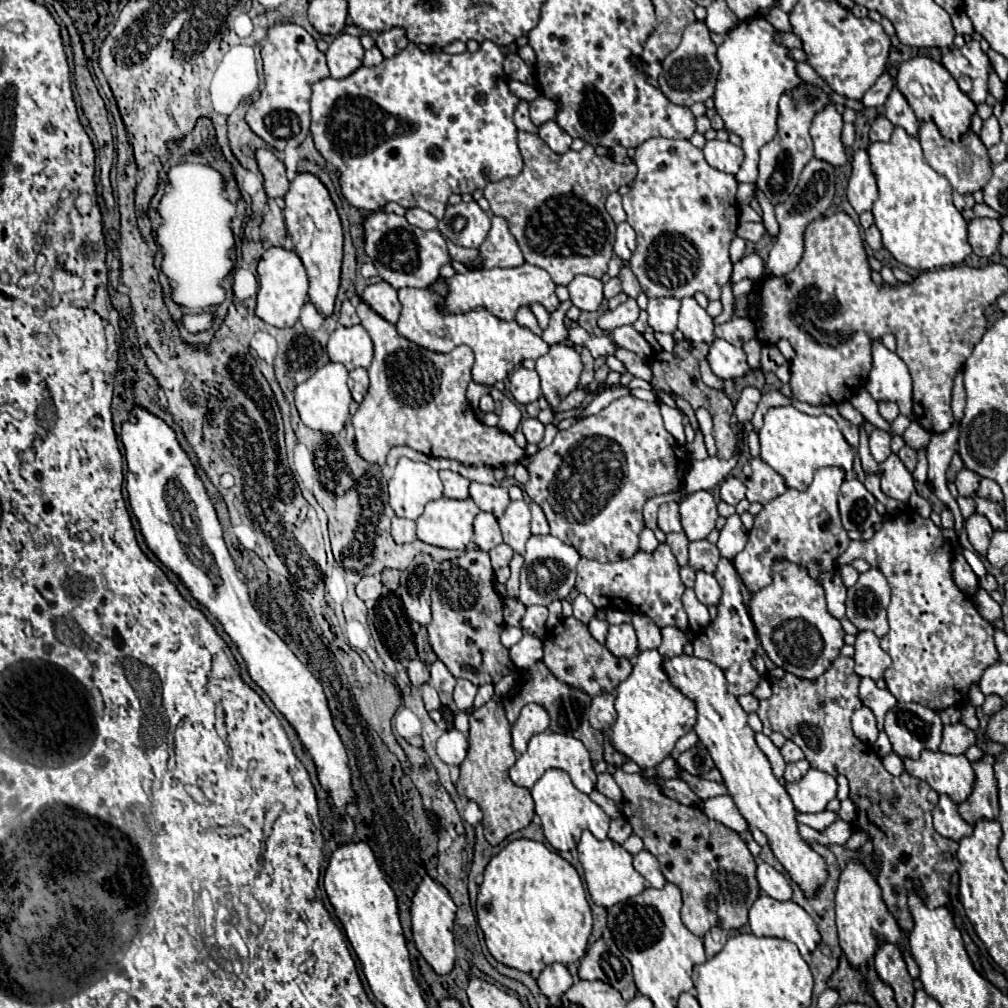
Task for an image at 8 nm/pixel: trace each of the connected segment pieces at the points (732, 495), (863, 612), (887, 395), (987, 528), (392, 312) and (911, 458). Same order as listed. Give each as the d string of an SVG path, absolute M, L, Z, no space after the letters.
M728 476L720 484L720 498L730 506L736 506L740 500L744 500L744 494L746 494L746 486L734 476Z
M878 568L860 574L858 582L848 588L846 616L862 630L872 630L878 638L888 632L886 608L890 604L890 586Z
M872 340L872 370L866 390L874 400L892 400L900 412L912 416L912 378L898 354L890 352L880 340Z
M974 512L966 524L966 534L968 534L968 540L970 544L974 546L974 550L980 554L980 556L986 556L986 550L988 550L988 542L992 538L992 524L988 522L988 518L984 518L984 514L978 514Z
M378 282L378 284L370 284L362 290L360 300L366 302L376 314L380 314L386 322L396 324L398 316L400 316L400 302L396 296L396 290L386 284L386 282Z
M904 446L900 452L898 452L898 458L904 462L904 466L906 466L906 470L914 470L916 468L916 452L912 450L912 448L908 448L908 446Z

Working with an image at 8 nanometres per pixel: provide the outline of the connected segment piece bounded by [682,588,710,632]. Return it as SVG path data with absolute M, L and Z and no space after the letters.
M686 588L684 596L682 596L682 604L684 604L684 610L686 610L688 620L690 620L690 630L700 632L704 626L708 626L708 622L710 622L708 608L696 600L692 588Z

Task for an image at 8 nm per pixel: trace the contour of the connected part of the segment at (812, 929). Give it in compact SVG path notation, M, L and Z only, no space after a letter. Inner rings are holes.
M766 894L750 908L750 928L754 936L774 936L794 942L806 962L820 944L818 928L804 908L792 900L778 902Z

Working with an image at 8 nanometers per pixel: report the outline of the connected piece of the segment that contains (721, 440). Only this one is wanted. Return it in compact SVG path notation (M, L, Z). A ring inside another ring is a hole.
M680 340L674 344L674 350L672 352L666 352L666 350L660 350L660 352L654 352L646 362L652 370L652 392L656 394L658 390L664 390L668 396L680 396L684 398L694 410L698 408L706 408L714 420L714 428L712 428L712 436L716 440L716 448L718 448L718 458L724 458L728 460L732 454L734 454L734 448L736 448L736 438L730 430L730 416L734 412L734 404L732 400L724 394L724 392L718 392L718 390L712 390L708 388L702 378L700 378L700 360L706 358L708 354L708 344L706 342L690 342L690 340Z

